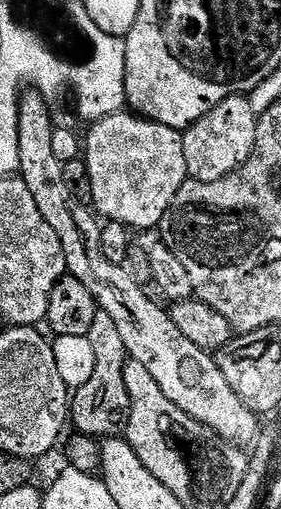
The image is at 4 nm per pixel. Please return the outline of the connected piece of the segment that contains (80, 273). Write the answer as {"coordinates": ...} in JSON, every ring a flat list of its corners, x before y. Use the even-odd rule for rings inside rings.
{"coordinates":[[35,92,24,93,19,99,19,111,17,112,18,177,25,180,25,185,28,186,33,200,37,200,37,209,41,211,41,216,45,216,45,224,49,224,49,228,53,228,53,232,57,232,57,240,61,240,61,248,65,250,67,274,85,284,98,309,109,312,109,320,113,320,113,324,117,324,117,332,121,332,121,340,125,340,128,359,142,364,145,367,145,372,149,372,149,376,153,376,153,380,157,380,157,388,161,392,165,392,165,396,169,396,169,400,173,400,173,404,177,404,177,408,181,408,181,412,185,412,193,420,197,420,200,427,210,430,224,443,237,441,242,430,257,429,261,422,260,415,251,411,236,396,229,380,225,380,225,372,221,372,218,361,208,351,197,348,197,344,192,344,181,333,177,324,173,324,170,313,166,309,162,310,143,291,142,284,127,271,126,265,114,263,104,255,101,248,103,227,100,220,98,221,91,215,92,207,81,204,68,191,68,186,65,184,62,171,64,162,57,160,57,155,53,152,53,132,57,122,56,119,51,119,51,110,46,105,50,106]]}

